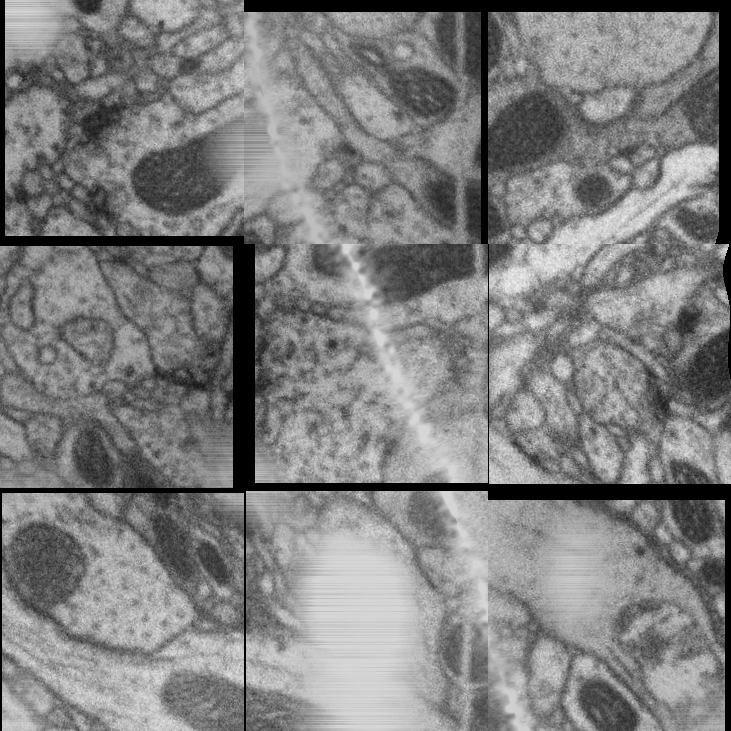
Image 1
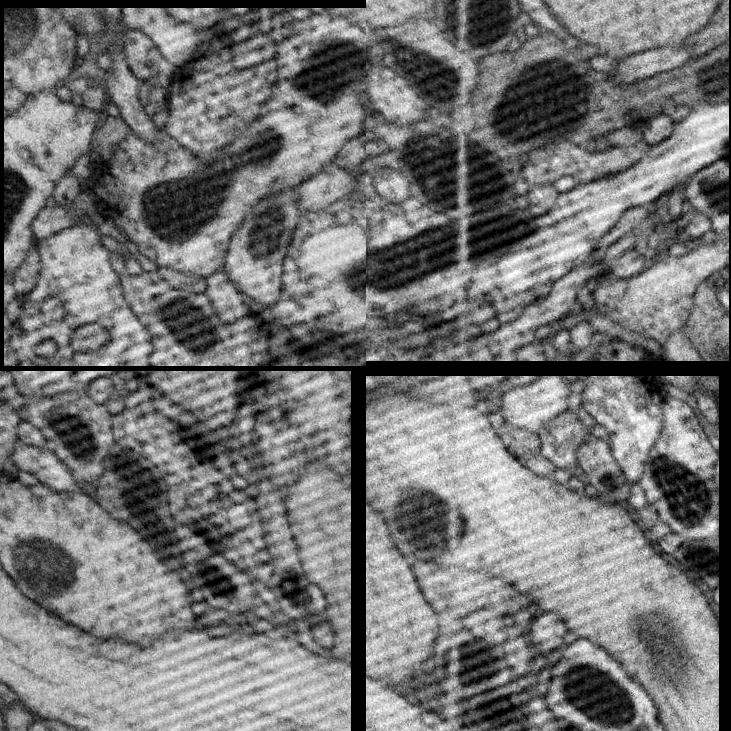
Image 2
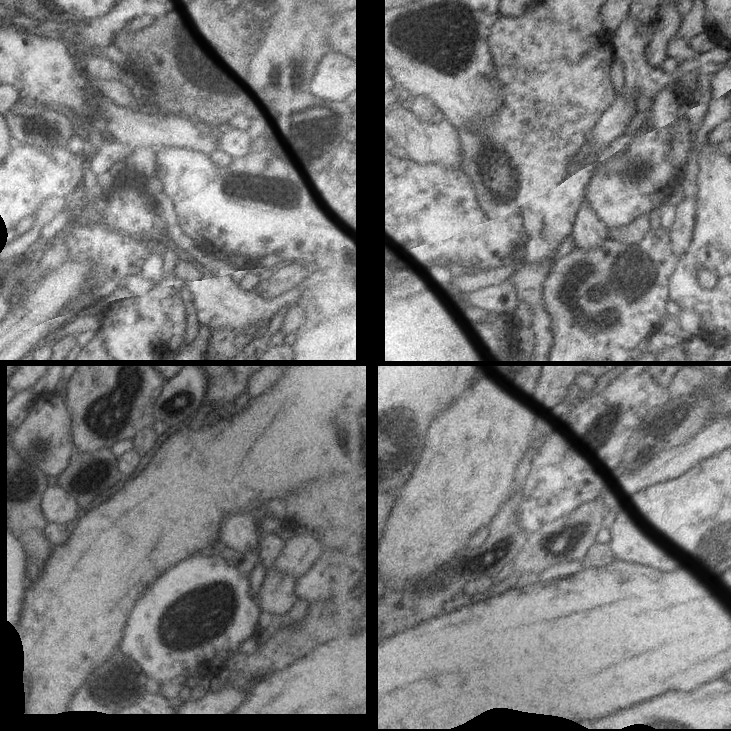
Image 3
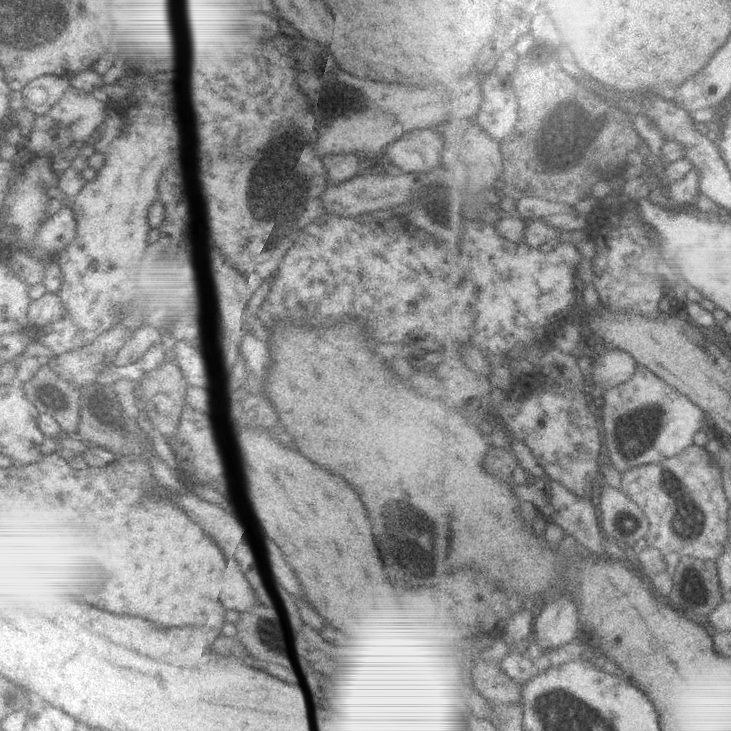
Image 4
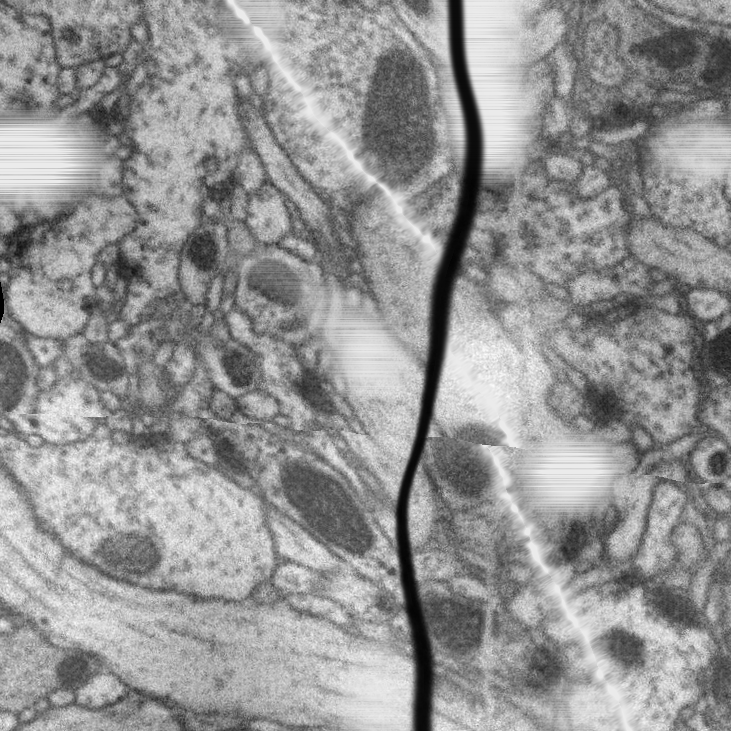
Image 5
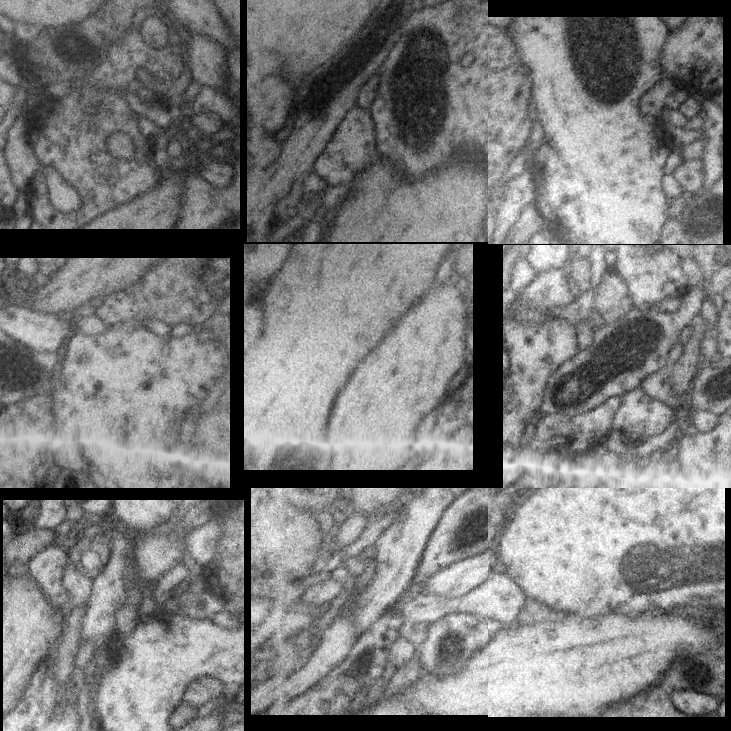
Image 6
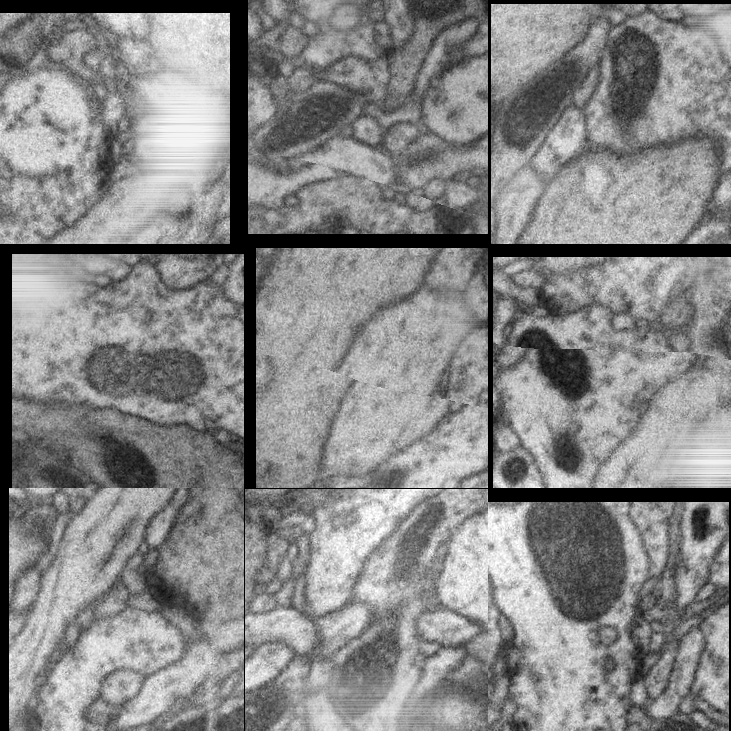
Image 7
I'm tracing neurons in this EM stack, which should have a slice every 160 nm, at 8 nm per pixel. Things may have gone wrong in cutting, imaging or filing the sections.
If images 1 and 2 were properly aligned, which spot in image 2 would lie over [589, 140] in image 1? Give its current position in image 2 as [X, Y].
[596, 117]

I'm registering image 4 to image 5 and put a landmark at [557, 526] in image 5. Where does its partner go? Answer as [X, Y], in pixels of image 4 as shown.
[496, 588]

